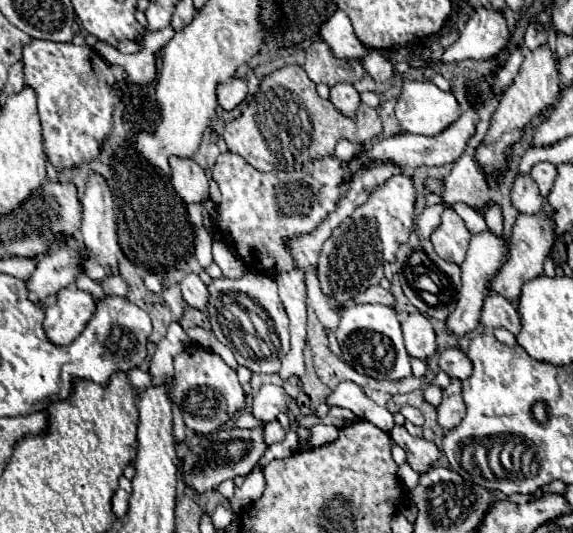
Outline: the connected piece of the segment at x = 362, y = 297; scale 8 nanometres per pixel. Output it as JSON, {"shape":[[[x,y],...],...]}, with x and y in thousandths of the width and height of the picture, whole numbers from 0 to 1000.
{"shape":[[[644,537],[637,548],[627,548],[623,555],[616,555],[613,559],[616,567],[661,567],[661,570],[672,570],[672,574],[686,574],[686,555],[672,544],[672,540],[665,540],[665,537]]]}

